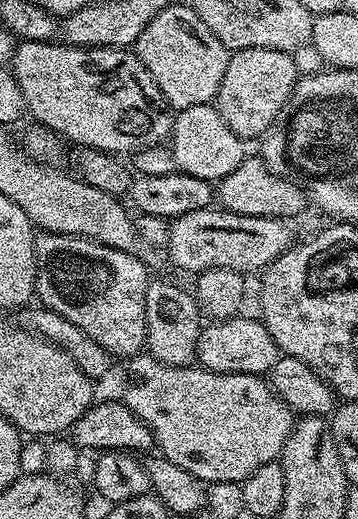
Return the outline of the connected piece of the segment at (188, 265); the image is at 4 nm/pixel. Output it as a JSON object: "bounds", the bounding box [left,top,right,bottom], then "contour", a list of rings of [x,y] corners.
{"bounds":[167,206,294,273],"contour":[[[208,206],[191,213],[183,213],[179,218],[169,223],[167,250],[169,250],[169,259],[175,266],[182,267],[185,271],[193,271],[192,273],[209,271],[212,267],[235,269],[242,273],[250,273],[249,271],[257,273],[294,246],[293,231],[289,228],[290,224],[284,219],[251,217],[250,215],[231,213],[224,209],[213,210],[212,206]]]}

